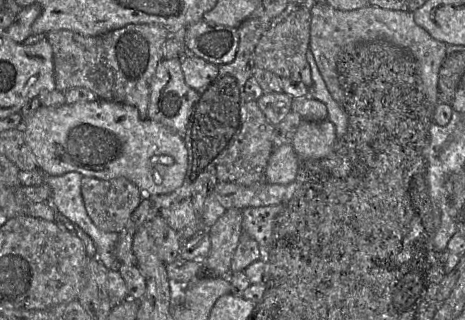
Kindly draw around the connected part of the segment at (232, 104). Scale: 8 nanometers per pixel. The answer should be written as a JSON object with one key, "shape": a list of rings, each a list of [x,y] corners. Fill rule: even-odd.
{"shape":[[[252,16],[243,21],[237,28],[239,45],[235,59],[231,63],[225,64],[225,67],[218,66],[216,78],[202,90],[198,90],[198,99],[191,109],[184,135],[188,151],[188,169],[185,180],[179,188],[170,194],[144,195],[125,227],[118,233],[114,256],[119,264],[137,265],[137,258],[132,249],[133,237],[137,230],[142,225],[149,224],[162,208],[192,199],[202,190],[211,174],[215,173],[216,165],[226,155],[240,131],[244,86],[248,79],[252,77],[255,68],[255,47],[260,37],[270,27],[270,23],[269,20],[261,20]]]}

